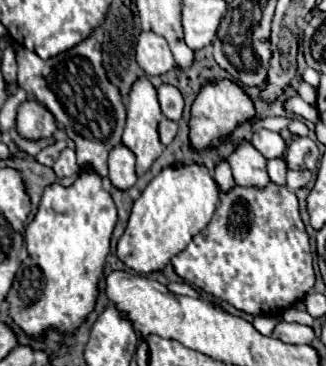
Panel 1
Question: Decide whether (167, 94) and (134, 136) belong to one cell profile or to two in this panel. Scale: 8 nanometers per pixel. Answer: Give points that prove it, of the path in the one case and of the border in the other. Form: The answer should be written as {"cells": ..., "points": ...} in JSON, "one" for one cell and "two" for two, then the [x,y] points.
{"cells":"two","points":[[156,86],[157,99],[159,100],[160,108],[163,112],[164,118]]}

